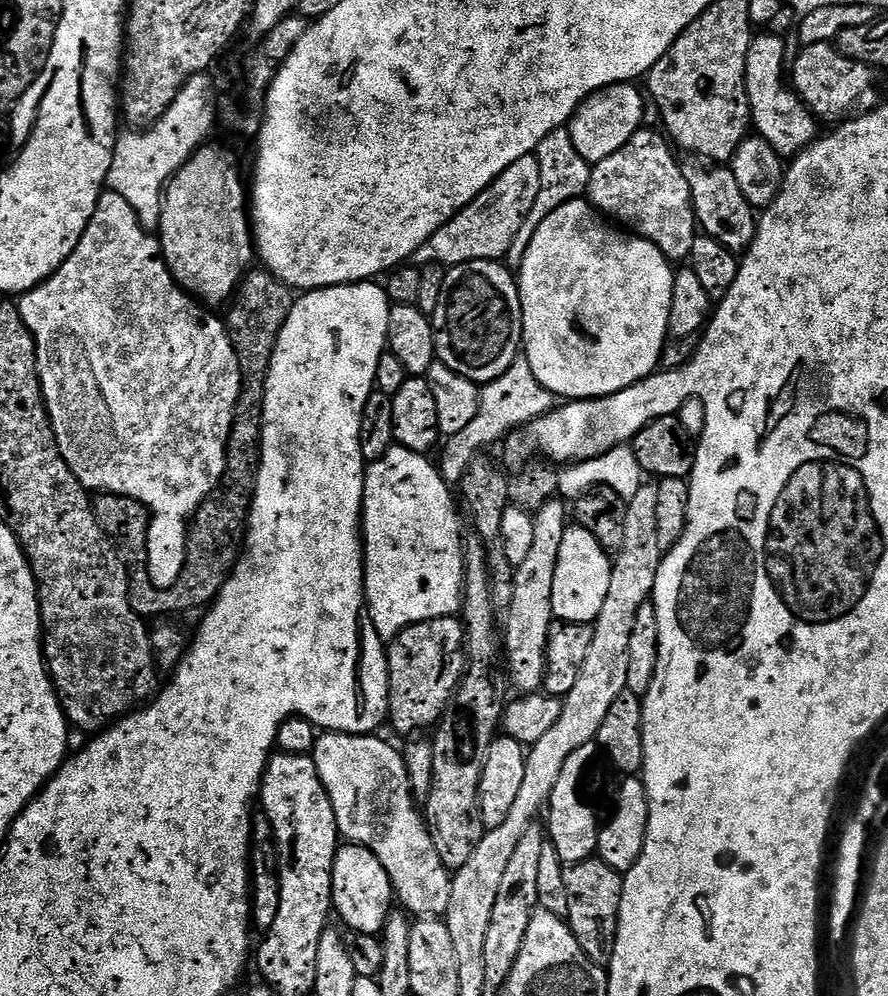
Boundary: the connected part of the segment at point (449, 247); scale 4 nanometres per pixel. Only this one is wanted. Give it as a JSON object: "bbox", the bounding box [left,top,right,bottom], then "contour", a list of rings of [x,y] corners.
{"bbox":[415,155,542,266],"contour":[[[535,155],[523,156],[514,162],[489,186],[478,194],[450,222],[442,225],[425,244],[417,250],[415,259],[420,262],[431,262],[451,266],[465,264],[475,260],[505,259],[511,248],[517,247],[516,239],[530,214],[534,202],[538,202],[538,190],[542,186],[540,163]]]}

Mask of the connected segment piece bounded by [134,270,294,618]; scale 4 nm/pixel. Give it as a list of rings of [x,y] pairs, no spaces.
[[[256,271],[247,273],[239,289],[238,299],[227,309],[229,312],[228,316],[226,315],[226,327],[232,337],[232,345],[238,354],[240,369],[244,375],[244,385],[240,391],[232,433],[228,439],[228,469],[219,487],[201,504],[191,521],[188,529],[188,554],[183,557],[184,569],[178,582],[174,582],[174,586],[169,588],[154,588],[144,582],[141,583],[140,593],[137,596],[135,593],[134,596],[135,603],[143,611],[163,612],[166,618],[171,617],[168,616],[171,612],[188,612],[191,608],[207,609],[219,596],[232,567],[242,555],[244,534],[248,530],[248,512],[252,508],[252,495],[256,493],[256,475],[260,469],[266,378],[278,342],[278,334],[294,303],[292,287],[278,279],[273,272]]]

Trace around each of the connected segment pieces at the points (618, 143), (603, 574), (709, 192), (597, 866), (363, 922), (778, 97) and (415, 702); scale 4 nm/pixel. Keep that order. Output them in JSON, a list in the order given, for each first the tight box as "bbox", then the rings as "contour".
[{"bbox":[570,82,645,164],"contour":[[[632,82],[611,84],[609,88],[587,96],[576,115],[572,117],[570,131],[574,146],[589,164],[602,162],[602,158],[610,158],[610,154],[622,150],[622,146],[626,146],[626,142],[630,142],[632,135],[640,131],[645,123],[644,100],[636,87]]]},{"bbox":[552,526,613,624],"contour":[[[570,526],[562,534],[562,550],[558,552],[558,570],[554,576],[554,598],[552,599],[552,611],[555,619],[560,622],[578,622],[579,624],[592,624],[598,618],[602,610],[602,604],[606,602],[606,596],[610,594],[610,582],[613,557],[608,549],[600,545],[600,540],[583,526]]]},{"bbox":[684,166,758,254],"contour":[[[704,166],[708,168],[684,168],[684,177],[692,187],[692,205],[696,211],[697,225],[707,235],[714,237],[732,252],[743,254],[754,242],[758,223],[757,209],[742,192],[742,186],[734,178],[731,167]]]},{"bbox":[565,858,624,965],"contour":[[[599,858],[583,860],[565,867],[566,890],[570,898],[567,922],[578,938],[578,946],[595,964],[608,965],[618,938],[618,918],[624,893],[624,878]]]},{"bbox":[332,842,394,936],"contour":[[[351,842],[337,848],[332,867],[332,902],[335,915],[340,915],[352,932],[365,932],[371,936],[383,933],[393,907],[391,904],[394,904],[394,893],[382,862],[378,862],[370,849]]]},{"bbox":[746,34,818,158],"contour":[[[771,34],[757,35],[748,51],[746,82],[755,131],[774,146],[779,156],[795,158],[817,139],[818,131],[816,132],[816,120],[812,117],[815,116],[813,109],[809,108],[786,83],[784,63],[788,60],[788,48],[784,44],[787,43],[781,37]]]},{"bbox":[386,616,466,738],"contour":[[[443,616],[415,624],[401,632],[386,648],[388,654],[388,720],[404,738],[411,737],[419,728],[431,729],[448,708],[452,695],[460,687],[466,671],[464,626],[456,616]]]}]

